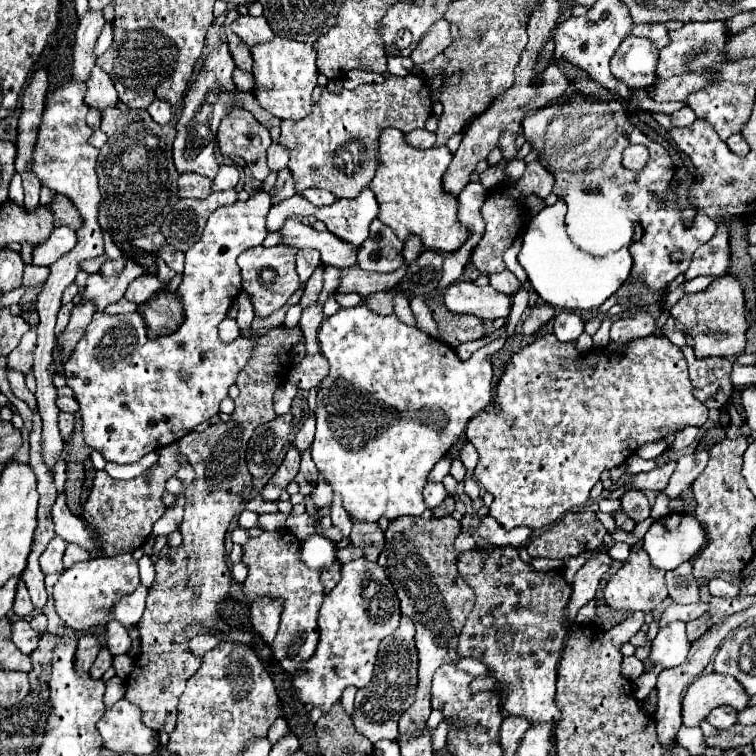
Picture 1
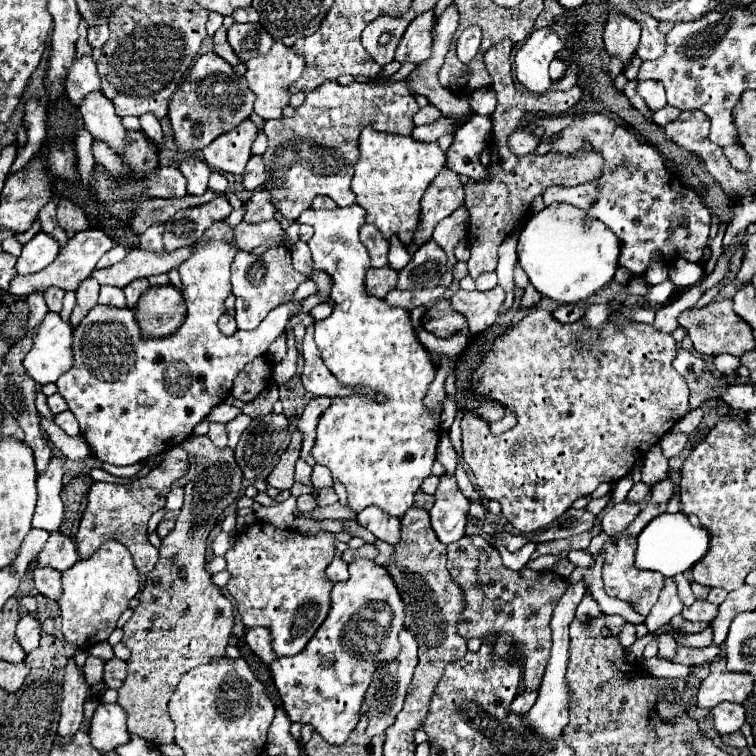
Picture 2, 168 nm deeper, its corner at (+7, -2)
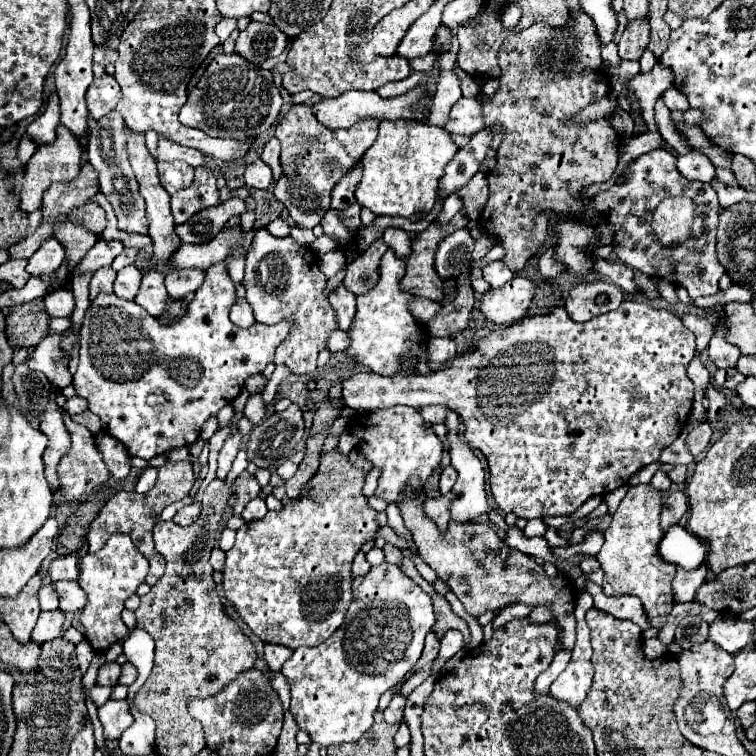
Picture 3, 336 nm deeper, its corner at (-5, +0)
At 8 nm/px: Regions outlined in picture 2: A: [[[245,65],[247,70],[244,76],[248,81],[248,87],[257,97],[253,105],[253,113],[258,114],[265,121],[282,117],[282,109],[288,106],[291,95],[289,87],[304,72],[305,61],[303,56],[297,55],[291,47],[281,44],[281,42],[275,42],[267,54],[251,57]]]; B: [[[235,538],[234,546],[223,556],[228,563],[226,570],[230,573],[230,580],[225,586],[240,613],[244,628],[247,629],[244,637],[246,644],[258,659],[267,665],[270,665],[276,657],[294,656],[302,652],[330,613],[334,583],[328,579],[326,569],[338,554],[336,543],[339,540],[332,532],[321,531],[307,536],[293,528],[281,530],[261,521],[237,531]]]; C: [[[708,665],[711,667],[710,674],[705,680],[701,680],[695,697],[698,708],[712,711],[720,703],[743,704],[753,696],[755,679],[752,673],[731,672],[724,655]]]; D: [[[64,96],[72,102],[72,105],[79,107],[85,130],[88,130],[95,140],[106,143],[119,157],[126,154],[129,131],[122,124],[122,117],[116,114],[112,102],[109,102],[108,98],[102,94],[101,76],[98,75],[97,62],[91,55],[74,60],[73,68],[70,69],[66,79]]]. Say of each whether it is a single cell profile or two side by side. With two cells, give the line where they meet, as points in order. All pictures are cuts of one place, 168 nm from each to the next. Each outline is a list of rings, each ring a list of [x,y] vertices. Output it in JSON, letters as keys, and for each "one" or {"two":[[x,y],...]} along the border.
{"A":"one","B":{"two":[[247,630],[252,627],[265,626],[270,632],[270,645],[276,656]]},"C":"one","D":{"two":[[100,91],[91,92],[79,104],[79,107]]}}

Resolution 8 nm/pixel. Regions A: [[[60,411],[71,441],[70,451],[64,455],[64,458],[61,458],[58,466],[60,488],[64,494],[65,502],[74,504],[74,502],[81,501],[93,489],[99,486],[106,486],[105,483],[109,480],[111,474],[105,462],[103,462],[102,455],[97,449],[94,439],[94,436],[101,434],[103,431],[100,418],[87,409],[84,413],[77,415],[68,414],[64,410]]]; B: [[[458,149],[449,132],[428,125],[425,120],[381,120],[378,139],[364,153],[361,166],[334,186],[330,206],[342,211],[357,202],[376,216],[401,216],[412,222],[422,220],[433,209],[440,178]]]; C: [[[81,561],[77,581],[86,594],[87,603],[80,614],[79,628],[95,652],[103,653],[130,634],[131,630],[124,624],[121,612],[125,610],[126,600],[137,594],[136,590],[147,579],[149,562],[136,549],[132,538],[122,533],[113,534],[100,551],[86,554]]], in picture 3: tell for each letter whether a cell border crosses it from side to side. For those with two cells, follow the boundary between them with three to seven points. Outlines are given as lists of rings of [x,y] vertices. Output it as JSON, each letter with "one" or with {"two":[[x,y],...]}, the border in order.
{"A":{"two":[[71,415],[70,417],[74,421],[82,423],[94,435]]},"B":{"two":[[361,164],[361,175],[354,191],[357,201]]},"C":"one"}

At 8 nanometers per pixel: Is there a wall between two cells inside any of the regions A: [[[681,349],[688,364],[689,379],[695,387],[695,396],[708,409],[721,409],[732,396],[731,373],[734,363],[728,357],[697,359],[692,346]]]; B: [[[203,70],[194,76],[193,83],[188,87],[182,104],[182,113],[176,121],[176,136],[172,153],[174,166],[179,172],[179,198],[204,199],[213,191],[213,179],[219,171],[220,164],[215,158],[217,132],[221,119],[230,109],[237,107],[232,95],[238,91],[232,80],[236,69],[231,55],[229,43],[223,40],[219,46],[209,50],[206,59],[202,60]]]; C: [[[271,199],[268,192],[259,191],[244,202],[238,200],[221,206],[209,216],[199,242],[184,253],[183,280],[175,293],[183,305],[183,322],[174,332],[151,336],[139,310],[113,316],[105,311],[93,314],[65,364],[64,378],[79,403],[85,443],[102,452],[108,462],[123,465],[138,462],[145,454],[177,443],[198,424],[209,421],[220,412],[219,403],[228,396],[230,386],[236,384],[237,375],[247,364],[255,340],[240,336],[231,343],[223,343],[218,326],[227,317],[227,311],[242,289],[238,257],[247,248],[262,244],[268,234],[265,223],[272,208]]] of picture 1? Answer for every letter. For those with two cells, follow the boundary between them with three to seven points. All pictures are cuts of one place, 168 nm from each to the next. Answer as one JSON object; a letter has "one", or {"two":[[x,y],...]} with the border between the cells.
{"A":"one","B":{"two":[[180,175],[182,173],[194,172],[207,175],[212,179]]},"C":"one"}

